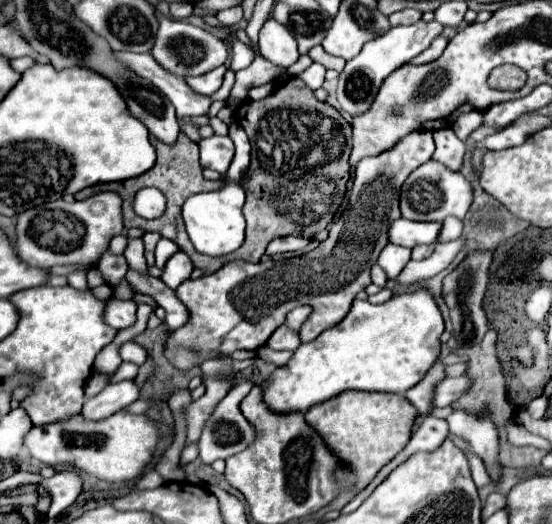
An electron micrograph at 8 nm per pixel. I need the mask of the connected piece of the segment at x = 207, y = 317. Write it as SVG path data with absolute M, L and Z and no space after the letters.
M416 131L404 137L396 143L396 147L388 149L386 153L364 157L356 167L356 177L350 193L348 209L342 213L342 217L332 223L330 235L326 241L322 241L314 251L288 259L288 261L260 261L260 263L246 263L246 261L230 261L220 271L200 277L200 279L186 279L178 289L176 297L186 305L188 309L188 323L180 329L174 329L168 333L164 343L164 355L166 359L182 371L188 371L192 367L202 365L208 359L220 359L230 355L236 349L248 349L254 351L262 347L268 337L274 333L276 327L280 327L286 321L286 313L292 311L298 305L312 305L314 311L300 327L300 339L302 343L308 343L316 339L322 331L330 329L332 325L340 323L346 313L352 307L352 301L356 293L364 291L370 285L370 267L378 259L380 251L390 243L388 241L388 229L392 221L400 219L400 187L406 181L406 177L420 167L424 161L432 159L436 145L432 139L432 131Z

